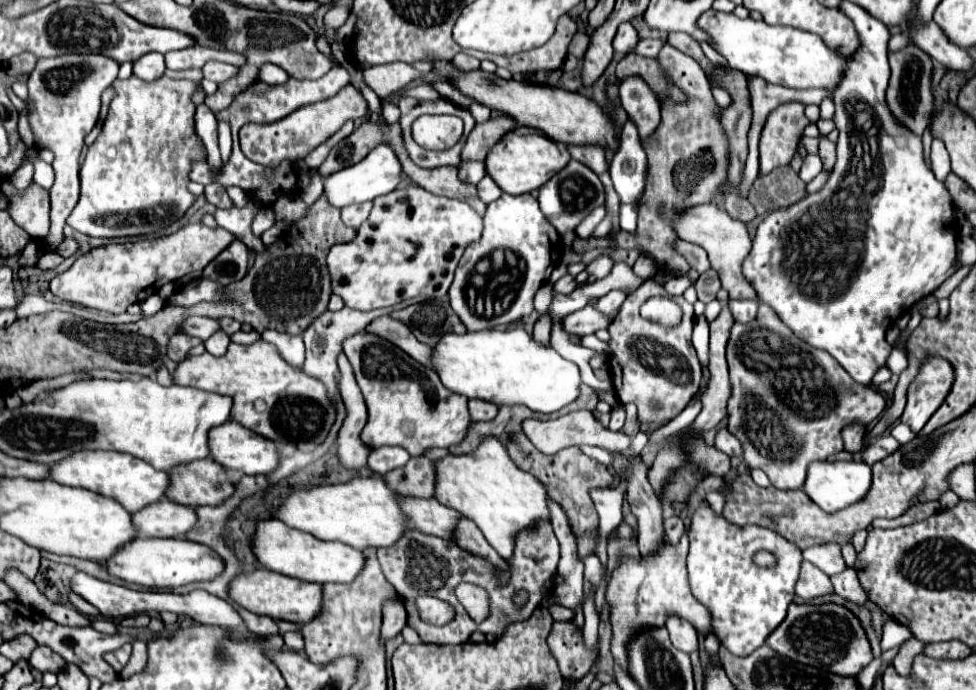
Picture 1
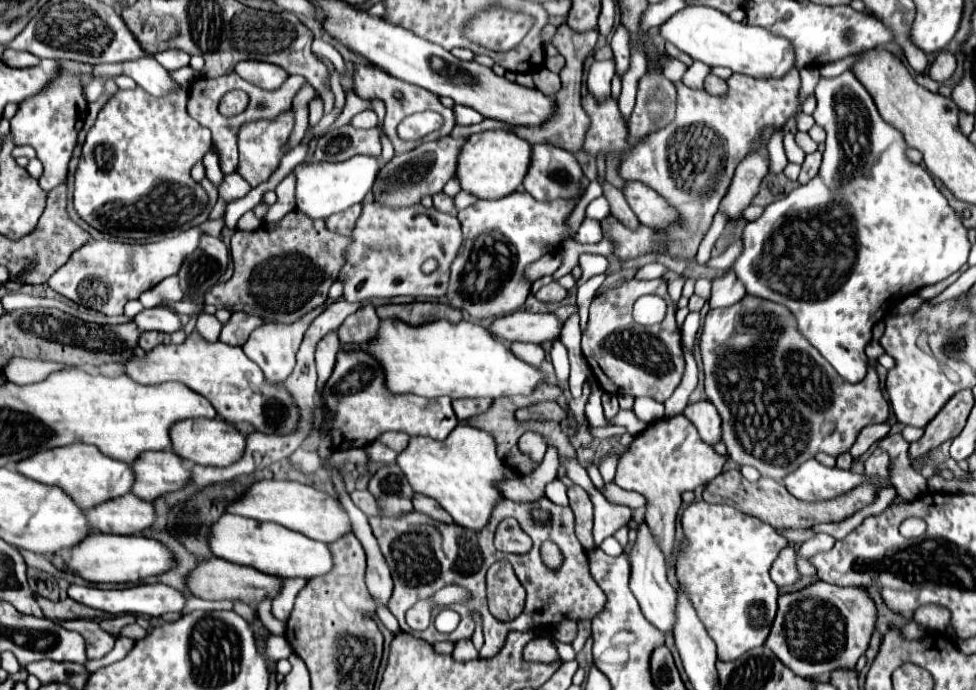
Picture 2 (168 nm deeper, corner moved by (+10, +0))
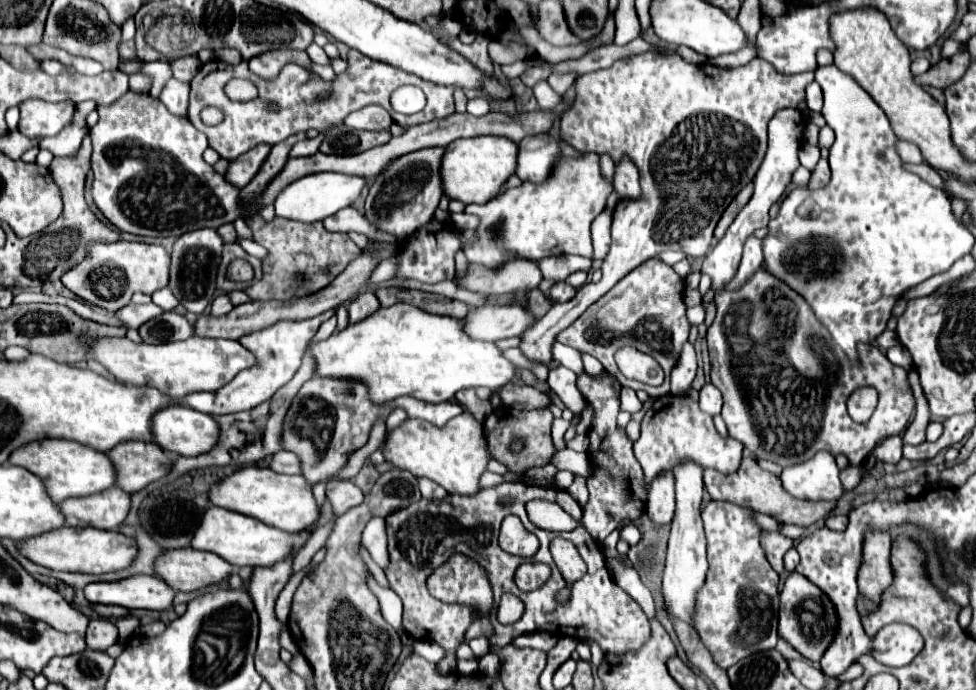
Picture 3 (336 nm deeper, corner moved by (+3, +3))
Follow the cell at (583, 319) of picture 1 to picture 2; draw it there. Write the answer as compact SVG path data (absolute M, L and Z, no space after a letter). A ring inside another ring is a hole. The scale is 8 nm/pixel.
M527 310L513 312L511 316L503 316L495 320L489 330L507 342L533 342L543 344L549 340L557 340L561 336L563 322L553 312L533 314Z

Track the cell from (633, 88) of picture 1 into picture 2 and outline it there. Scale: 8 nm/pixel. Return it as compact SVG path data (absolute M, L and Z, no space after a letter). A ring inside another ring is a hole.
M619 26L613 34L613 40L611 40L611 48L613 48L613 54L615 54L615 70L617 70L617 76L623 78L623 74L629 70L629 40L627 40L627 30L623 26Z

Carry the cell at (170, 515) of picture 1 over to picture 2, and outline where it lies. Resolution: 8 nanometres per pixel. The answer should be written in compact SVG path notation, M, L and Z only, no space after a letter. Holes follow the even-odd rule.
M135 494L119 496L119 500L109 500L107 504L99 506L99 508L87 510L87 514L91 516L91 522L95 524L95 530L103 532L103 534L141 534L143 530L151 528L155 518L157 518L153 502L141 500Z

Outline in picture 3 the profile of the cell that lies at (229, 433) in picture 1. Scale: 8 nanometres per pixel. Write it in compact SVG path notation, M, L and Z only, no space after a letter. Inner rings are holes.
M168 405L158 409L152 417L150 429L152 429L152 441L156 445L166 449L168 453L184 455L184 457L206 453L206 449L210 449L214 441L218 441L218 425L214 425L212 417L184 405Z

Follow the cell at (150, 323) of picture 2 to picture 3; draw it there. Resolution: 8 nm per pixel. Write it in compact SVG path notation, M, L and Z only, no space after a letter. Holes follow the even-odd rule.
M128 303L126 307L122 307L122 309L116 311L116 317L120 319L120 323L122 323L124 327L138 329L138 325L142 325L142 323L158 317L160 313L162 313L162 309L160 309L158 305L154 305L154 303L150 303L150 305Z

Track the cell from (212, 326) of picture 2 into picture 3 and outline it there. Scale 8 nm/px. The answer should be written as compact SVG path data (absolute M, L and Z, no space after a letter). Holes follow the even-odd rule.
M218 295L218 297L214 299L214 303L210 305L210 313L214 313L216 317L220 317L220 315L230 313L232 307L234 307L234 305L232 305L232 301L230 301L228 295Z

